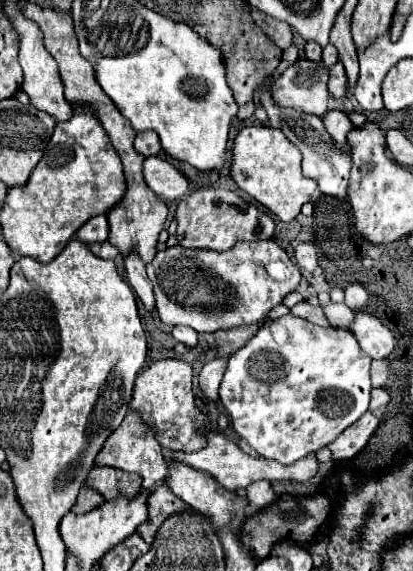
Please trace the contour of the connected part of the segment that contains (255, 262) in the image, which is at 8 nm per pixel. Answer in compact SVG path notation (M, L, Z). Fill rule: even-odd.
M275 239L241 241L225 253L175 245L153 257L147 265L147 277L153 283L159 319L171 327L189 325L197 333L213 333L219 329L265 321L267 313L301 281L299 269ZM181 289L185 293L183 301Z

